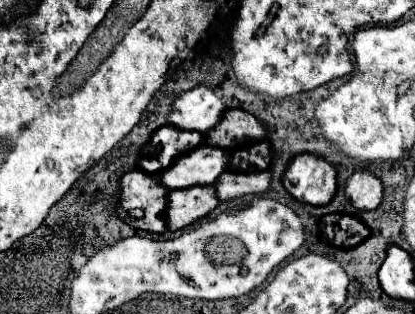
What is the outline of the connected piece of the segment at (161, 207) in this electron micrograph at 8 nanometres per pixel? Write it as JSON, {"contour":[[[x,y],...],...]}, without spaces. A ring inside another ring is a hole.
{"contour":[[[134,169],[122,177],[122,207],[118,215],[126,219],[134,229],[150,231],[150,233],[164,233],[166,225],[166,209],[168,209],[168,189],[160,183],[158,175]]]}

